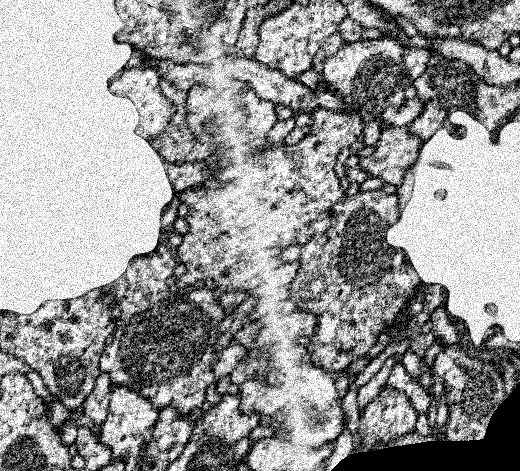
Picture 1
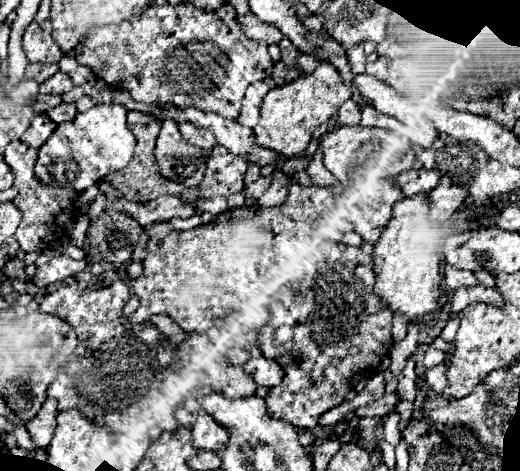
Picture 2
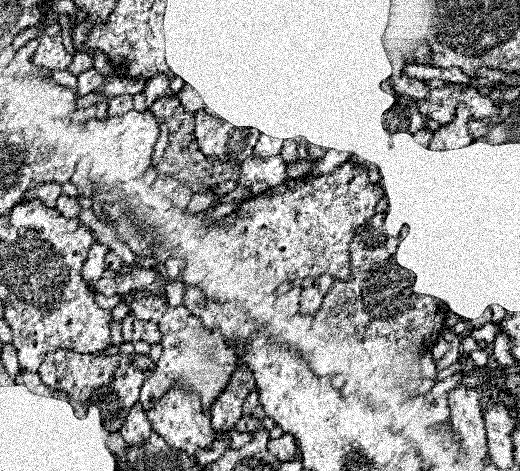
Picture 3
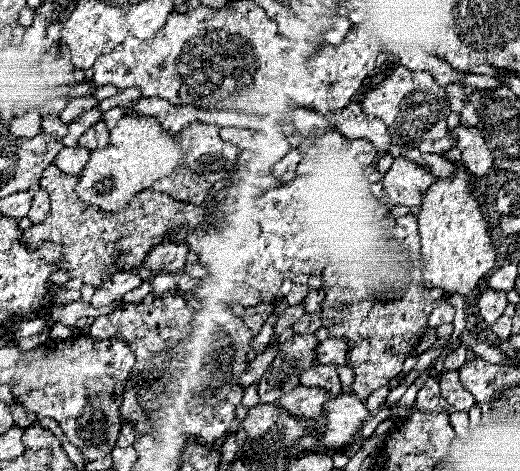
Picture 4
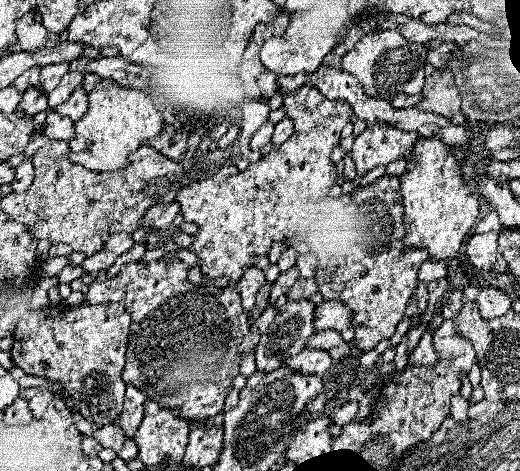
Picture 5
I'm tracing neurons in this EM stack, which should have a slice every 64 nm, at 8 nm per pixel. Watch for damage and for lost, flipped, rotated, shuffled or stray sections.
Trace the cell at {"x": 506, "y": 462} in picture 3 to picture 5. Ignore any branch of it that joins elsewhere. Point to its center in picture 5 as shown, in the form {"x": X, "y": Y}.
{"x": 504, "y": 347}

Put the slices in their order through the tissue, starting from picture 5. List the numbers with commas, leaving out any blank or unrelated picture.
5, 4, 1, 2, 3

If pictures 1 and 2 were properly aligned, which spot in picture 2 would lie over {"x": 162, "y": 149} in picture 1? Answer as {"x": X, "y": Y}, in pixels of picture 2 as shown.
{"x": 126, "y": 184}

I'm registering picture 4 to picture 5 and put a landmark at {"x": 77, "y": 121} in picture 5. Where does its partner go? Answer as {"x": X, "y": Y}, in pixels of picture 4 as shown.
{"x": 93, "y": 158}

